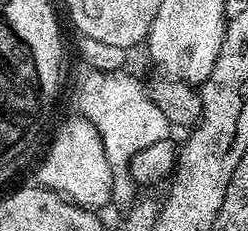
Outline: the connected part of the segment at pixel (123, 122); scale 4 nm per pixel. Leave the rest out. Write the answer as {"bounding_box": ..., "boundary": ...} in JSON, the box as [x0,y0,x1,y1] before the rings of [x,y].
{"bounding_box":[79,69,171,204],"boundary":[[[125,69],[90,70],[79,89],[80,116],[88,119],[103,141],[104,155],[112,169],[113,201],[130,204],[136,196],[136,182],[129,173],[129,163],[139,151],[152,143],[166,140],[171,132],[169,120],[150,99],[148,88]]]}

